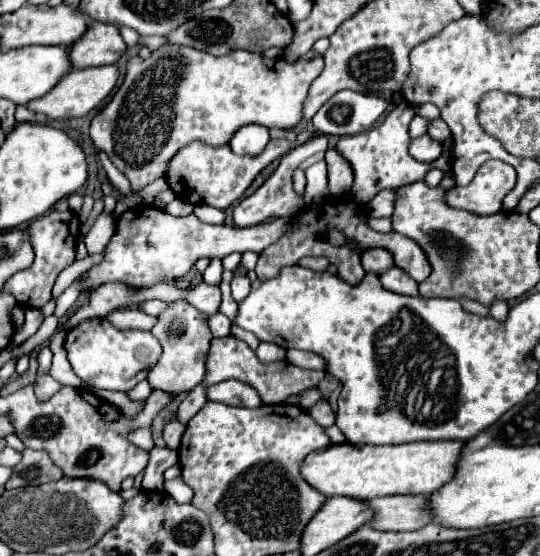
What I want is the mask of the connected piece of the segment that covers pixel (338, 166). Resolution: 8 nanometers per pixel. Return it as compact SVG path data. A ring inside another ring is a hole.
M335 147L325 151L325 162L329 171L329 191L331 195L347 195L353 185L353 169L345 157Z

